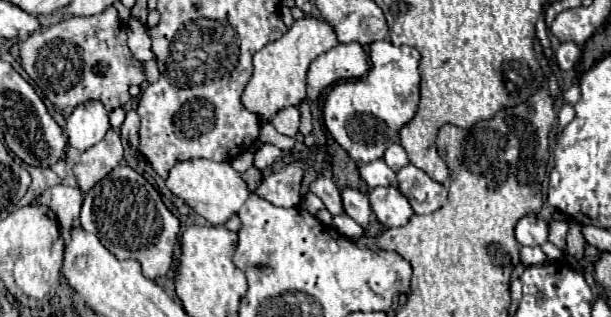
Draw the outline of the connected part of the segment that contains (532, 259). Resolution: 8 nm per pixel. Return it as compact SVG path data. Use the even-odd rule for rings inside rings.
M539 246L523 247L520 251L521 262L526 267L529 265L539 265L547 262L547 256Z

